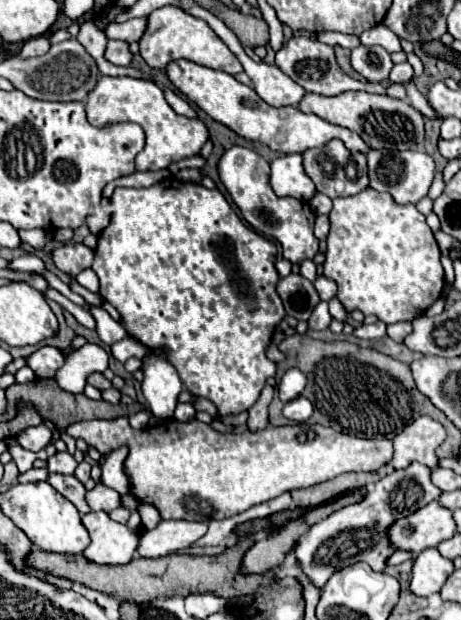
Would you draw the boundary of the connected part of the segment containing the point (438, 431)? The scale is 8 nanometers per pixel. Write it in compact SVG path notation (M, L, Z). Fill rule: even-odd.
M421 416L406 424L399 432L399 442L395 442L395 454L391 464L395 468L405 468L409 462L417 460L429 468L437 466L435 448L445 440L445 428L429 418Z

